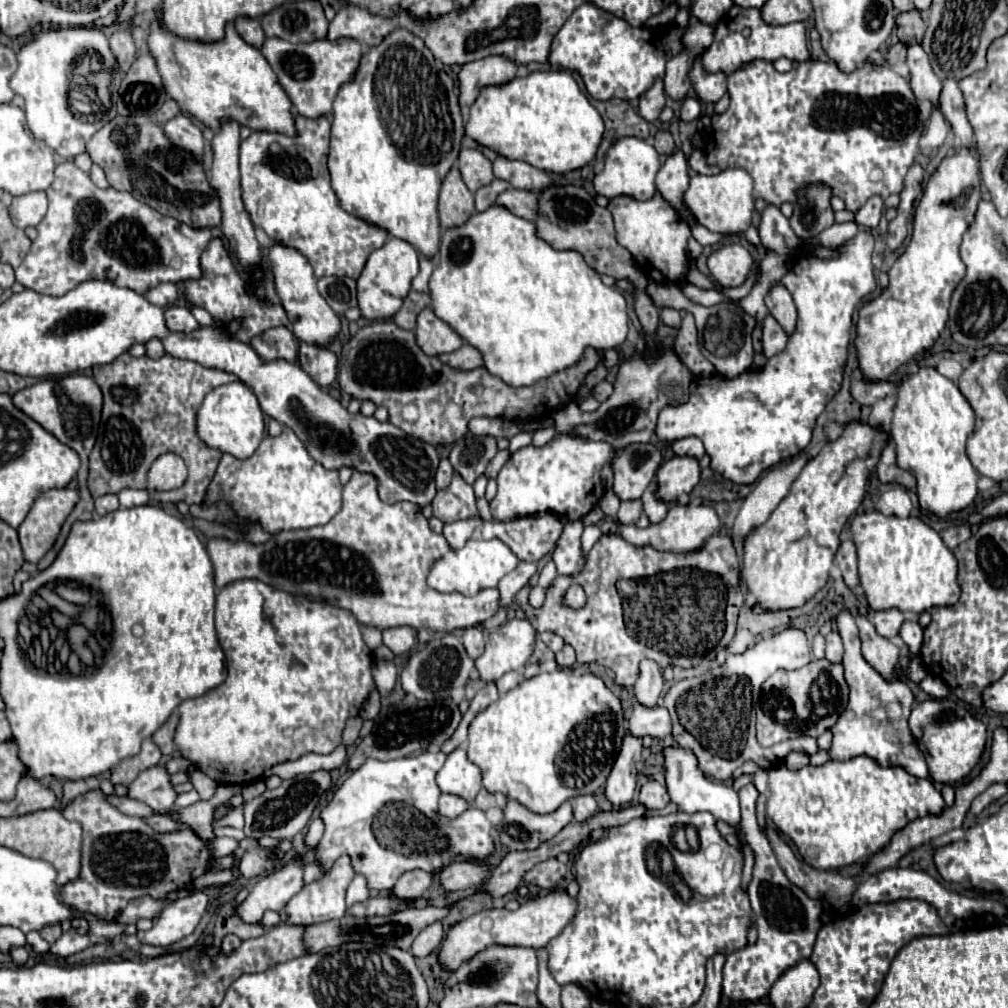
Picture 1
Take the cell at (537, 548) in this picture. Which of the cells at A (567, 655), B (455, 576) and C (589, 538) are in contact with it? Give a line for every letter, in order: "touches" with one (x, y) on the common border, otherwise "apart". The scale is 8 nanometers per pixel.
A: apart
B: touches (504, 543)
C: apart

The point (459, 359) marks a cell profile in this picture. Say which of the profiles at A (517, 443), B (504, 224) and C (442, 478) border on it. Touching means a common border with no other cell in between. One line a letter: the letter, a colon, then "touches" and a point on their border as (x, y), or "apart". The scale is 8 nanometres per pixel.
A: apart
B: touches (477, 350)
C: apart

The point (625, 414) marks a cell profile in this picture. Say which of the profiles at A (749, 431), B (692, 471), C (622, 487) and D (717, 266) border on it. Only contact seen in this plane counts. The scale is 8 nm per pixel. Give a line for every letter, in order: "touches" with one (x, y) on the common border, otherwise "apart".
A: touches (657, 417)
B: apart
C: touches (633, 443)
D: apart

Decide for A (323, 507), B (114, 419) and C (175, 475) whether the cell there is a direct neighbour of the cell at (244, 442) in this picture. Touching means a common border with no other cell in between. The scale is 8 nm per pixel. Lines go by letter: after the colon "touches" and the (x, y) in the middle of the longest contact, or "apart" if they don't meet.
A: touches (248, 456)
B: touches (196, 414)
C: apart

